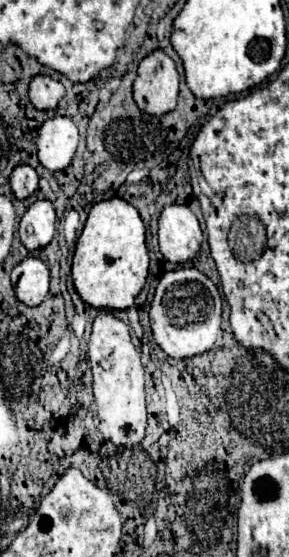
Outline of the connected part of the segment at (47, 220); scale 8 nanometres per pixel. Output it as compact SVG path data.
M46 199L32 203L22 215L18 227L20 241L28 251L46 247L54 237L54 231L56 231L56 213L52 203Z

